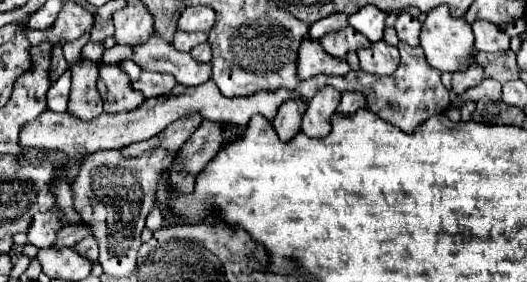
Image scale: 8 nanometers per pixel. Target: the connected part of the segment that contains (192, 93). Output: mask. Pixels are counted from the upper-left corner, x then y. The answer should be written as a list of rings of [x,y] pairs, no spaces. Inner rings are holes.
[[[208,81],[196,87],[184,87],[184,85],[176,85],[168,95],[162,97],[154,97],[154,99],[146,99],[140,107],[136,107],[136,111],[122,111],[116,115],[108,115],[102,113],[92,121],[82,121],[76,119],[76,115],[72,113],[54,113],[54,111],[44,111],[42,117],[38,117],[34,123],[28,123],[22,133],[20,133],[20,143],[24,147],[40,147],[40,149],[60,149],[64,151],[70,159],[74,159],[76,155],[84,155],[84,159],[96,151],[104,151],[104,149],[120,149],[144,139],[150,139],[154,135],[158,135],[166,125],[170,125],[172,121],[176,121],[178,117],[184,115],[192,115],[192,113],[200,113],[204,119],[210,121],[224,121],[224,123],[234,123],[244,127],[252,115],[260,113],[266,119],[274,119],[278,107],[290,99],[290,97],[298,97],[296,91],[288,91],[288,89],[278,89],[274,93],[270,91],[258,91],[256,95],[250,97],[236,97],[236,99],[228,99],[224,95],[220,95],[220,89],[216,87],[216,83]]]

